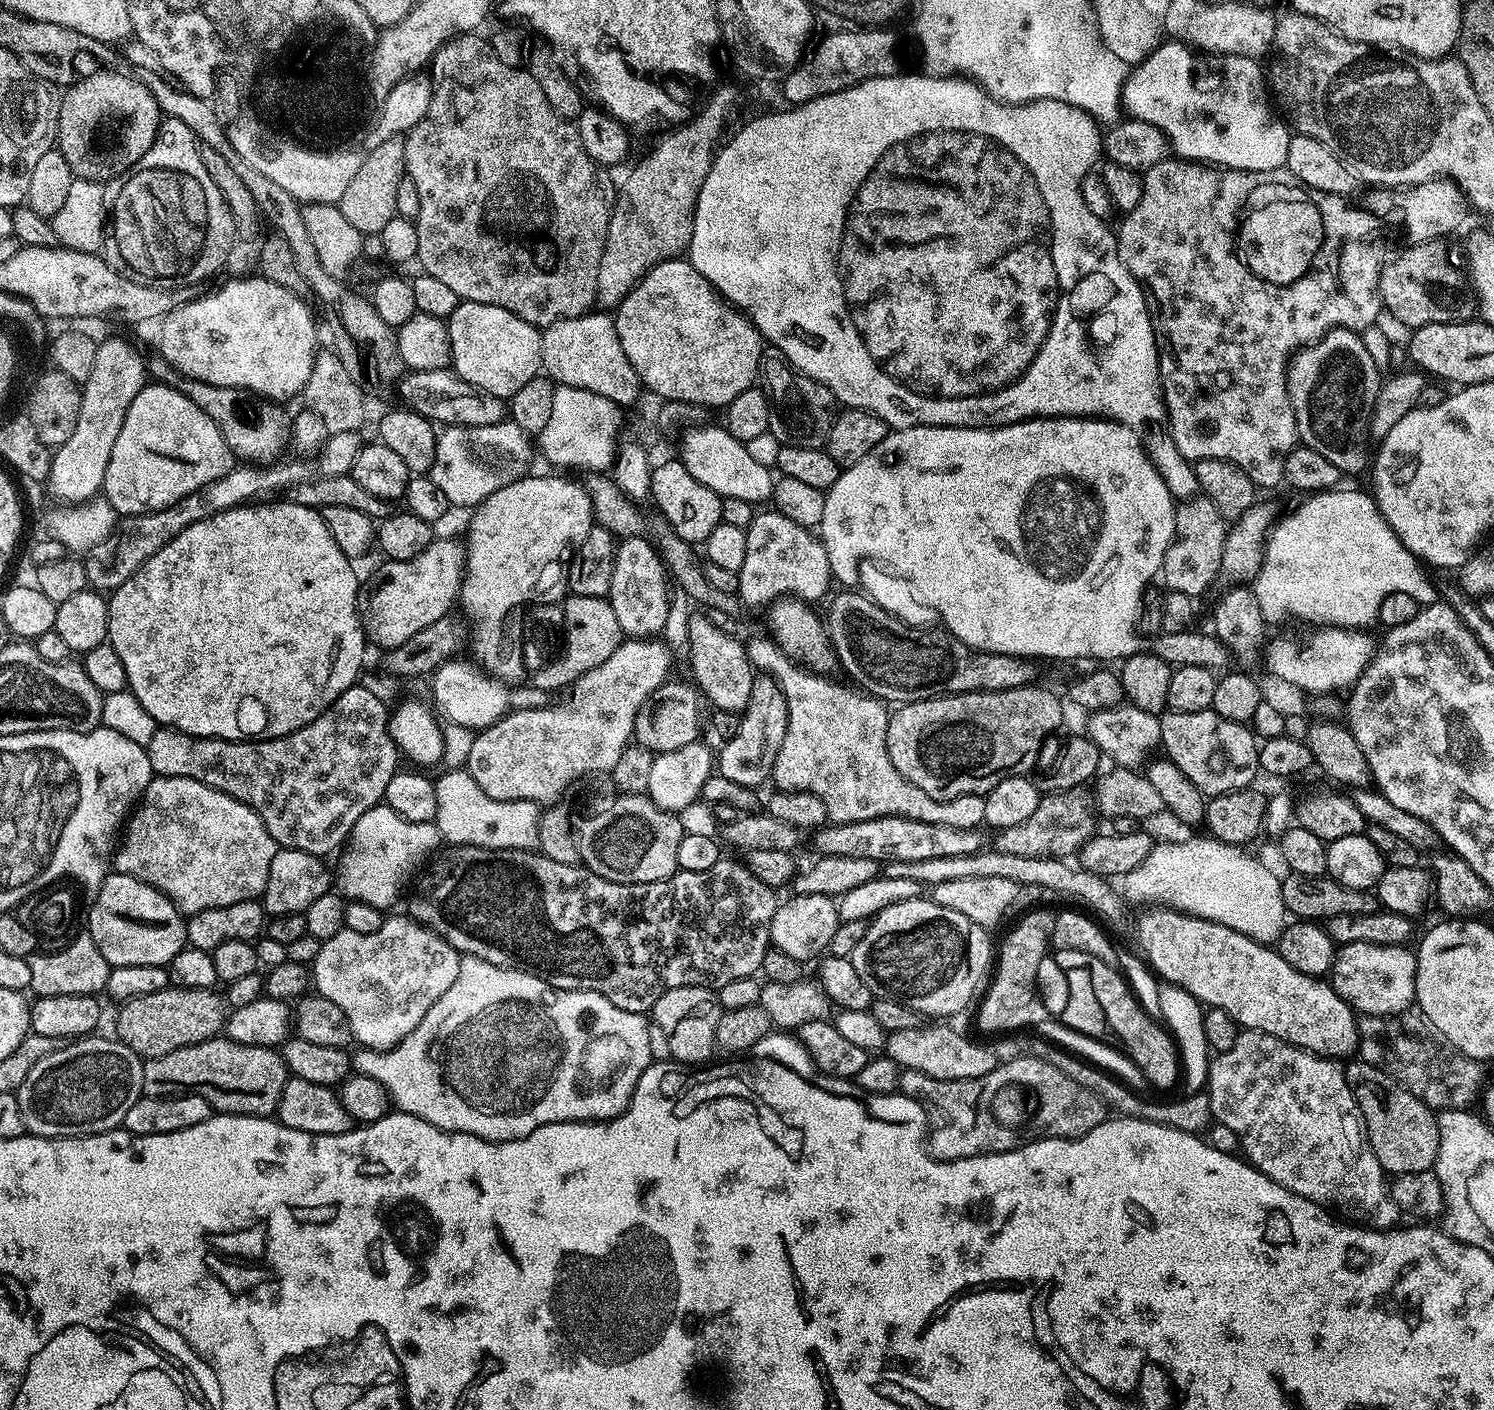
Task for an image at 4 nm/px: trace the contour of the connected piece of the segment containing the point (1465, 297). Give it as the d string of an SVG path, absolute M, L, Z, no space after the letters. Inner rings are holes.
M1439 239L1405 247L1381 267L1380 298L1383 307L1387 315L1389 312L1398 323L1405 324L1408 330L1415 330L1427 324L1471 320L1477 315L1478 301L1470 291L1469 281L1461 269L1459 272L1448 261L1444 244L1445 241Z

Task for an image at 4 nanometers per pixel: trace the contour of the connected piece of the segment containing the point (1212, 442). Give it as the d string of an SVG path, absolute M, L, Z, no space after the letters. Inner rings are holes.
M1169 158L1158 162L1158 166L1150 166L1148 172L1143 173L1144 189L1142 198L1138 198L1138 206L1130 210L1123 217L1118 235L1116 248L1120 251L1122 262L1130 270L1130 274L1143 288L1148 302L1148 313L1152 316L1152 329L1156 335L1156 349L1160 352L1160 389L1164 391L1164 406L1168 409L1167 427L1174 438L1174 446L1190 462L1198 460L1225 460L1238 470L1242 470L1255 482L1257 489L1272 488L1276 483L1284 480L1284 459L1297 447L1296 423L1294 422L1294 410L1288 404L1288 365L1294 353L1310 344L1315 344L1324 335L1324 318L1328 314L1316 314L1312 308L1310 312L1310 300L1306 298L1306 284L1308 280L1300 282L1300 274L1288 282L1276 282L1266 276L1262 276L1258 270L1252 268L1250 260L1240 252L1238 234L1242 224L1246 224L1248 232L1258 232L1264 228L1270 236L1270 232L1278 232L1282 228L1282 220L1278 212L1262 210L1250 202L1250 188L1258 182L1270 182L1274 176L1274 170L1269 172L1243 172L1241 168L1224 168L1205 166L1194 160L1182 160Z

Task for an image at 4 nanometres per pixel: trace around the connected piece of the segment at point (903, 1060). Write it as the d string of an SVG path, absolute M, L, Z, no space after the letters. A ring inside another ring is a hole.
M921 1026L910 1030L889 1032L886 1036L886 1055L899 1064L901 1069L909 1068L939 1080L961 1080L982 1078L990 1074L998 1063L998 1057L984 1044L955 1032L952 1028L927 1028Z

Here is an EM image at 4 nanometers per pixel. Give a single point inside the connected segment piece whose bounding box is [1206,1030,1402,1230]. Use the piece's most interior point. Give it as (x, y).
(1293, 1112)

